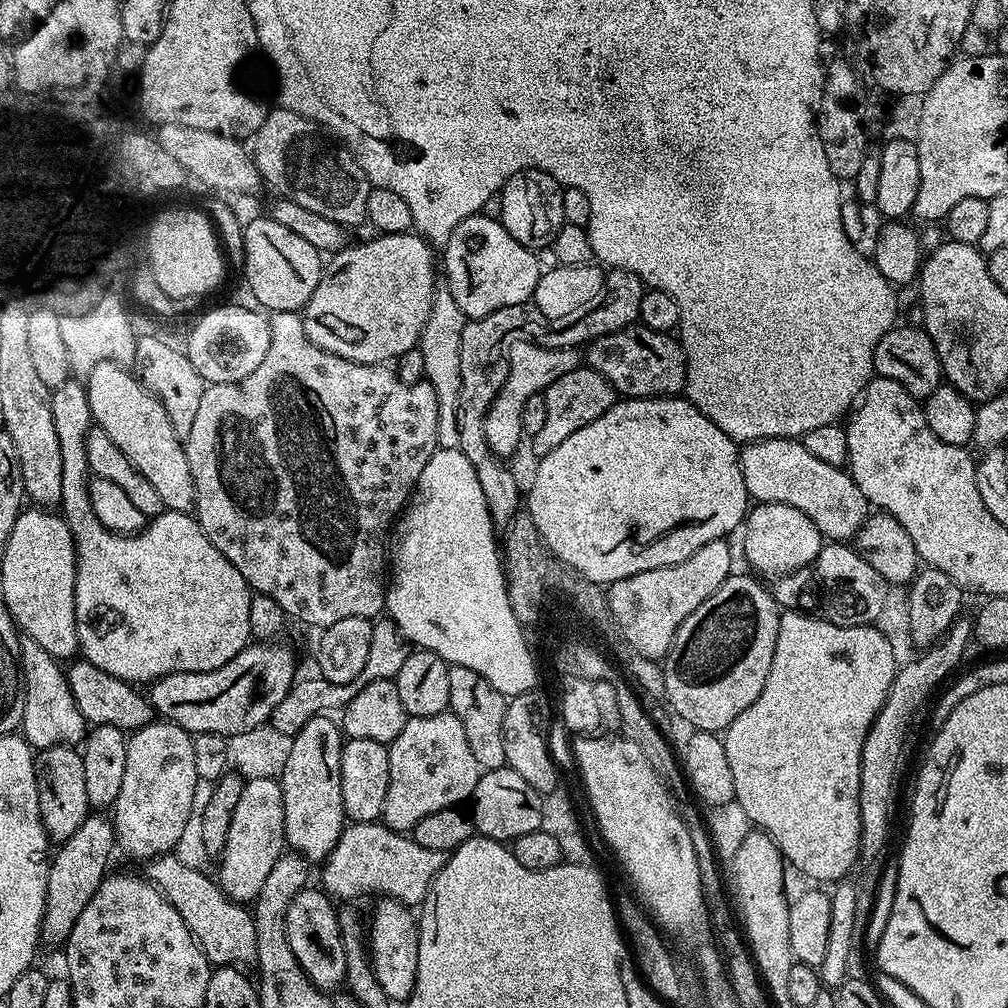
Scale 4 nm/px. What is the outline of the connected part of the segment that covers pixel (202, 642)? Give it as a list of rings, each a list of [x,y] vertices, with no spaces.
[[[75,379],[63,380],[57,388],[51,389],[50,410],[54,418],[54,430],[58,433],[58,450],[62,456],[62,492],[58,508],[72,532],[72,541],[76,543],[74,618],[80,643],[79,655],[83,659],[89,660],[94,666],[98,666],[98,670],[106,670],[106,674],[114,674],[114,678],[126,680],[133,686],[142,686],[140,684],[144,683],[147,685],[153,680],[159,680],[161,676],[169,676],[171,672],[205,672],[206,670],[218,670],[218,666],[226,666],[226,662],[230,662],[230,658],[237,656],[243,648],[247,648],[253,639],[250,630],[250,602],[254,595],[252,589],[248,587],[246,578],[242,578],[242,574],[238,574],[238,570],[234,570],[234,566],[230,566],[230,562],[225,556],[212,545],[210,538],[206,538],[206,534],[200,528],[200,523],[189,513],[164,510],[160,515],[151,517],[147,521],[146,527],[132,536],[123,536],[117,532],[106,530],[106,526],[102,526],[102,522],[98,522],[88,497],[86,476],[80,473],[80,468],[84,470],[88,467],[84,437],[87,435],[88,429],[93,427],[94,421],[88,405],[87,387],[81,381],[79,384]]]

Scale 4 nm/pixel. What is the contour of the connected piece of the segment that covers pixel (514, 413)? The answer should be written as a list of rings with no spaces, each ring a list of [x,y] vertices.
[[[516,338],[507,345],[508,375],[495,389],[496,397],[492,405],[487,405],[484,414],[484,440],[491,448],[494,456],[509,458],[516,452],[520,440],[524,436],[522,426],[522,409],[529,398],[541,395],[545,388],[550,387],[562,374],[570,374],[575,368],[581,367],[582,352],[575,348],[546,348],[532,338]]]

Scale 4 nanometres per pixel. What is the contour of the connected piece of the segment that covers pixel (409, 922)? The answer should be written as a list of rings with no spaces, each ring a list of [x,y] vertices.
[[[391,898],[377,899],[372,912],[372,925],[366,928],[367,955],[371,959],[374,977],[392,1002],[410,998],[418,978],[418,938],[420,929],[417,917],[409,905]]]

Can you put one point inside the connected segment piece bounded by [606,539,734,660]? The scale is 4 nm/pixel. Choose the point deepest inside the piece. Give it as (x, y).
(647, 608)

